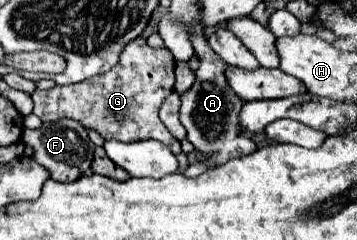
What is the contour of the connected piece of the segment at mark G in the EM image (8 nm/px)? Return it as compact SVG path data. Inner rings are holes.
M143 37L133 39L123 49L119 63L99 75L91 77L81 83L73 85L57 85L49 91L35 91L33 103L35 103L35 115L41 121L57 121L57 119L75 119L87 129L95 129L105 141L143 141L143 139L155 139L165 143L175 155L181 155L181 143L167 131L163 121L159 119L159 109L163 101L173 93L173 69L175 59L171 57L171 51L167 47L153 49L147 45Z

